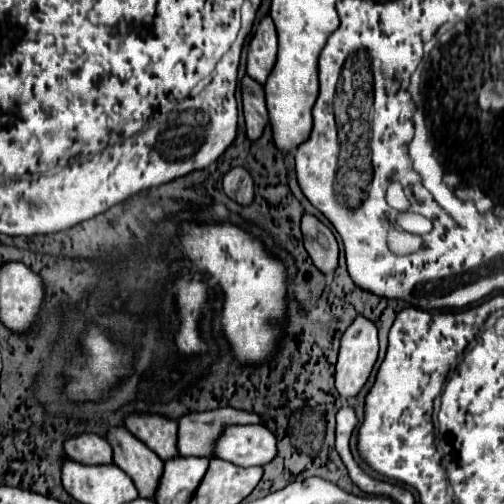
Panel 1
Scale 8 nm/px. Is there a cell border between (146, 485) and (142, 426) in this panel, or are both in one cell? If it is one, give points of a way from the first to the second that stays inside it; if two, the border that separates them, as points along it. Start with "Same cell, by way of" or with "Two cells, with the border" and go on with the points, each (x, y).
Two cells, with the border (123, 425), (137, 439), (143, 440), (144, 444), (150, 450), (156, 452), (163, 461)

